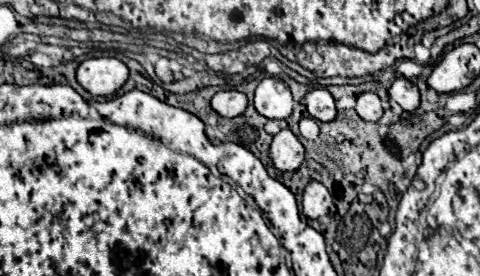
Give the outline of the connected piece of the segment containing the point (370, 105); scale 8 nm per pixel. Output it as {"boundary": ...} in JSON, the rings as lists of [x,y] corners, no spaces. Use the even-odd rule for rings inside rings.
{"boundary":[[[360,93],[356,99],[356,113],[364,121],[378,121],[384,113],[380,97],[376,93]]]}

